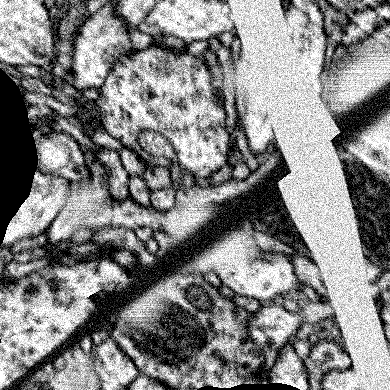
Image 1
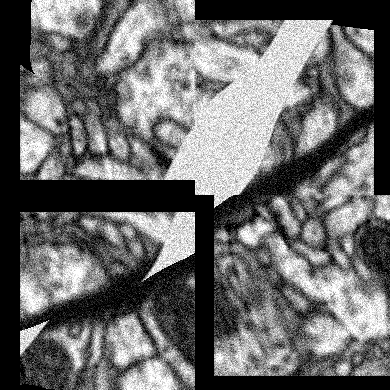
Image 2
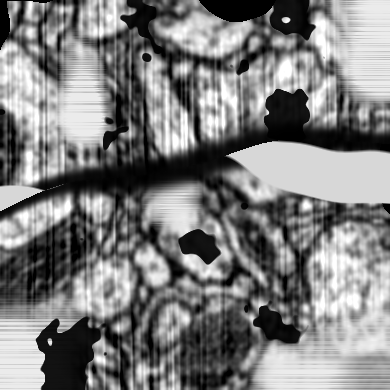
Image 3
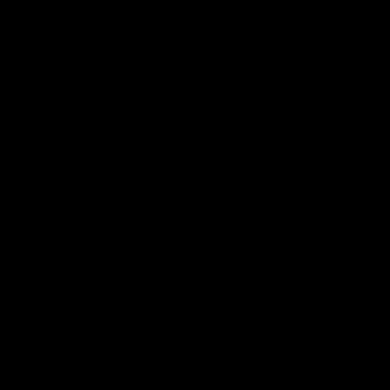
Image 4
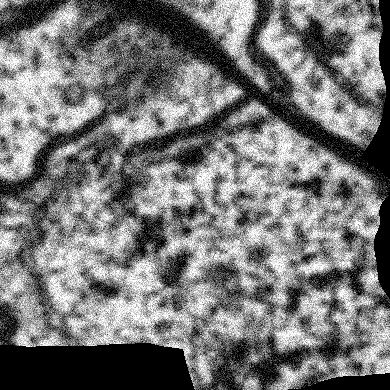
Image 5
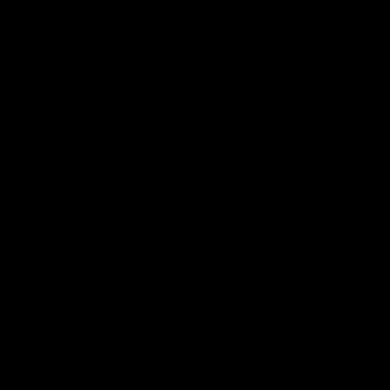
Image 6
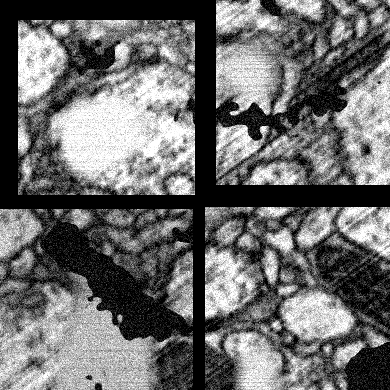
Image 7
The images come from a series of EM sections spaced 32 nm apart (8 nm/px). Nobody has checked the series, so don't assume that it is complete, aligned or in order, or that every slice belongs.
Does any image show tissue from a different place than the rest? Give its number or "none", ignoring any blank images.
5

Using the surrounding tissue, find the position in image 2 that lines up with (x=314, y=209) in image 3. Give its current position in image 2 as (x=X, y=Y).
(x=102, y=234)

